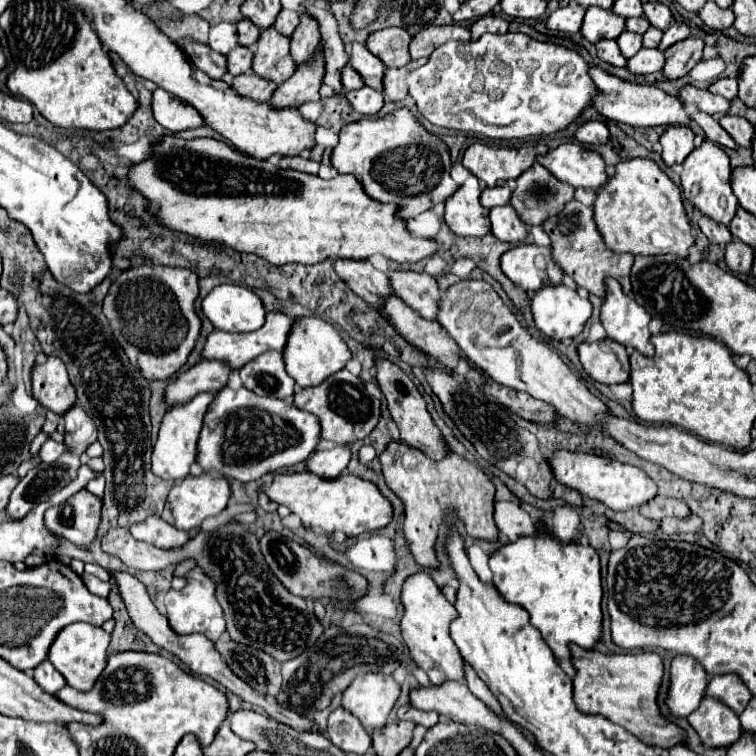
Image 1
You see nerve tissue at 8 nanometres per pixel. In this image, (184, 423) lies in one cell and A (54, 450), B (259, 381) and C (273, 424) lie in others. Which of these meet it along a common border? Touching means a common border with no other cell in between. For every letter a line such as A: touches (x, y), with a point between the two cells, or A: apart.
A: apart
B: apart
C: touches (201, 425)

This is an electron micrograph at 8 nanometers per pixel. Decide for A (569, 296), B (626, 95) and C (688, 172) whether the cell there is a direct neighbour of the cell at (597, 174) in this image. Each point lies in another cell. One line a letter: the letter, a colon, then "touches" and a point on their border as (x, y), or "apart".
A: apart
B: apart
C: apart

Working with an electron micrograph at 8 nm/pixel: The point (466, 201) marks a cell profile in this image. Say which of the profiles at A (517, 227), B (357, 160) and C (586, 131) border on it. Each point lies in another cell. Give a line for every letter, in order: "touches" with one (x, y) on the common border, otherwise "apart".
A: touches (489, 220)
B: touches (451, 195)
C: apart

